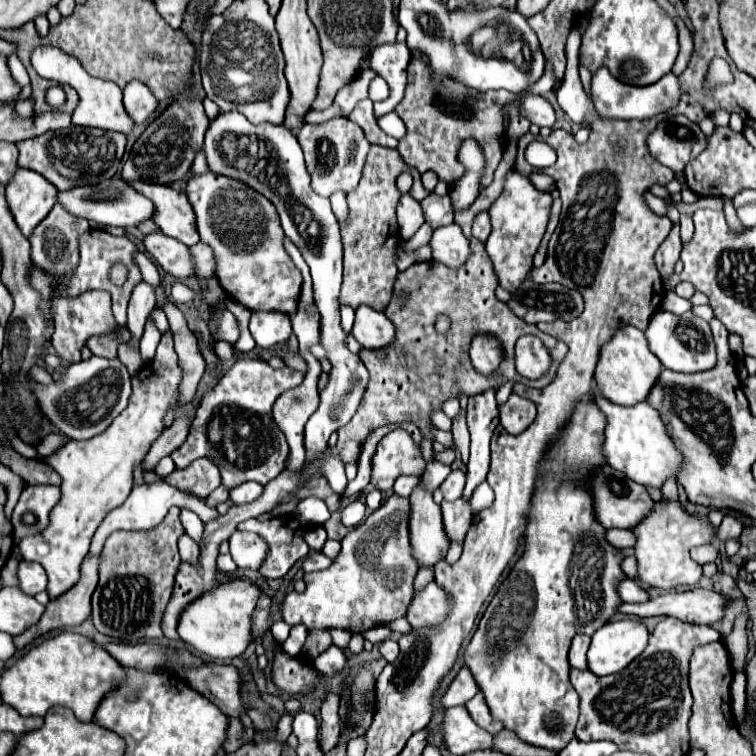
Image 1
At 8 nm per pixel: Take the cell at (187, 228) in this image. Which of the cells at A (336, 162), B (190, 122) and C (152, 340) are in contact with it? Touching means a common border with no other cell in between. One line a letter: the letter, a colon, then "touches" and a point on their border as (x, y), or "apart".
A: apart
B: touches (148, 182)
C: apart

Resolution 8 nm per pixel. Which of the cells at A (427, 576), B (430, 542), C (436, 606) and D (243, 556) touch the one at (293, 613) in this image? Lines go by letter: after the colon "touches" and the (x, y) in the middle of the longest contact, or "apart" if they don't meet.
A: touches (413, 580)
B: touches (409, 534)
C: touches (408, 604)
D: apart

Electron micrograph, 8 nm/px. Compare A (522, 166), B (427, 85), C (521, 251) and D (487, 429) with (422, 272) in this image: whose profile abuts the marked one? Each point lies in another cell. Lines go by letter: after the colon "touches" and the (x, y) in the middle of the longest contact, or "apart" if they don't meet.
A: touches (516, 153)
B: touches (497, 164)
C: touches (492, 263)
D: touches (482, 391)

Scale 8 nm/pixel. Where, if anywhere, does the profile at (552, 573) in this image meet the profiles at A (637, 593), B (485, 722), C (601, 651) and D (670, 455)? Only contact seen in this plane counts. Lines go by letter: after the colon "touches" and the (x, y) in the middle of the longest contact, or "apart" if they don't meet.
A: touches (617, 592)
B: touches (490, 711)
C: touches (602, 625)
D: touches (603, 428)

